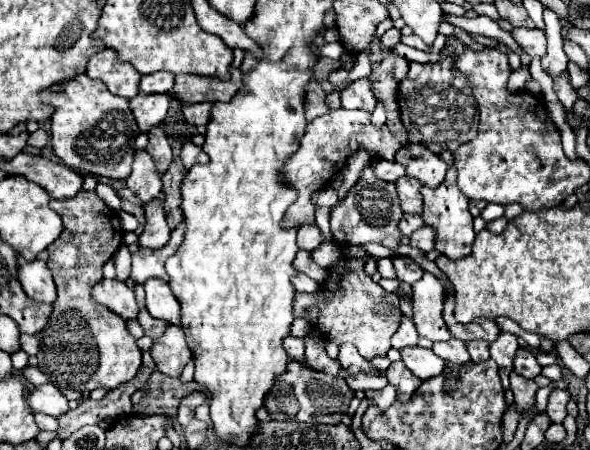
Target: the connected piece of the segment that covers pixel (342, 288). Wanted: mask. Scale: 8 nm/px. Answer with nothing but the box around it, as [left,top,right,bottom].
[293,261,403,359]

